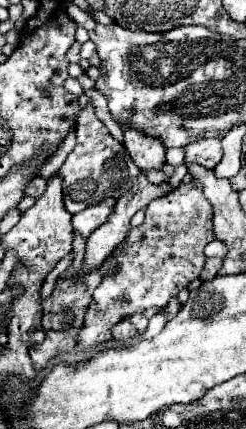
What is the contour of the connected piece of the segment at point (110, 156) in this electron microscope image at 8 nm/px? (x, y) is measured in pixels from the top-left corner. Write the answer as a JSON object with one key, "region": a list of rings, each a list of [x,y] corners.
{"region":[[[87,105],[77,119],[77,145],[57,173],[63,177],[65,209],[75,215],[89,205],[103,201],[105,197],[119,199],[125,191],[131,189],[133,179],[139,175],[139,169],[129,153],[125,153],[125,147],[115,141],[107,127],[95,117],[93,105]]]}

